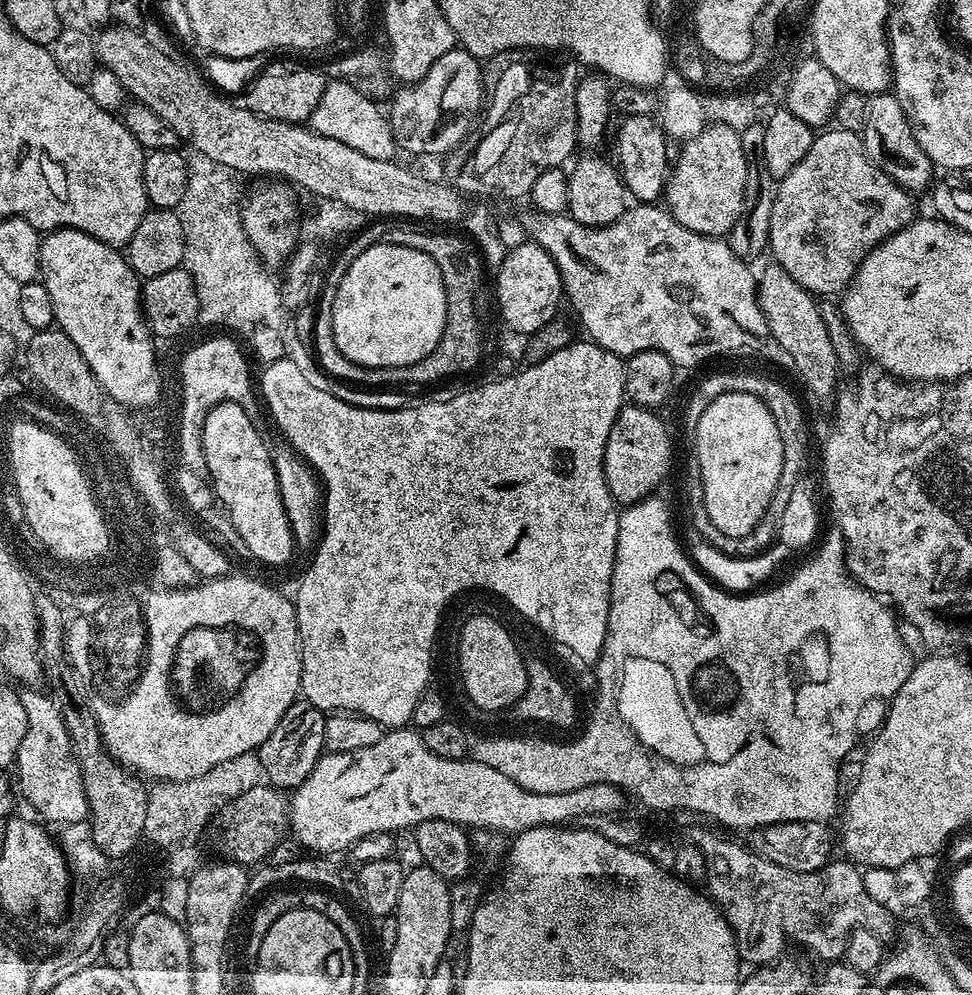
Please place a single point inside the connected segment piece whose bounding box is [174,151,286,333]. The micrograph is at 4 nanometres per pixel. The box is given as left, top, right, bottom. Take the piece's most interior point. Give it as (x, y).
(234, 287)

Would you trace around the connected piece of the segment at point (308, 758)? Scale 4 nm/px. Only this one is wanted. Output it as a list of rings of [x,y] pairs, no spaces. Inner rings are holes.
[[[298,698],[289,706],[286,714],[278,718],[278,726],[270,730],[270,736],[258,749],[259,771],[273,788],[295,790],[314,770],[325,751],[324,718],[325,713],[303,698]]]

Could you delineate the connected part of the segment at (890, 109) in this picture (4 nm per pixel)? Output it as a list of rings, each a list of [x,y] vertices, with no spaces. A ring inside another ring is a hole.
[[[891,91],[877,92],[868,96],[868,113],[862,139],[873,166],[882,170],[905,192],[917,194],[916,192],[922,191],[924,187],[927,189],[933,183],[932,159],[928,157],[926,150],[922,150],[922,146],[918,146],[918,138],[914,138],[912,123],[906,118],[898,98]]]

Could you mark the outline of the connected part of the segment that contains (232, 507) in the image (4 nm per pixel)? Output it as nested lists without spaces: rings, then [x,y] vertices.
[[[225,400],[215,404],[206,414],[206,422],[202,430],[204,461],[208,467],[211,491],[216,491],[215,499],[222,505],[233,529],[249,547],[251,559],[256,562],[261,560],[264,564],[284,564],[291,558],[292,550],[294,551],[291,526],[287,520],[286,510],[283,508],[282,494],[273,464],[273,453],[269,445],[264,445],[264,440],[256,427],[258,427],[257,421],[251,420],[246,410],[242,410],[242,406]]]

